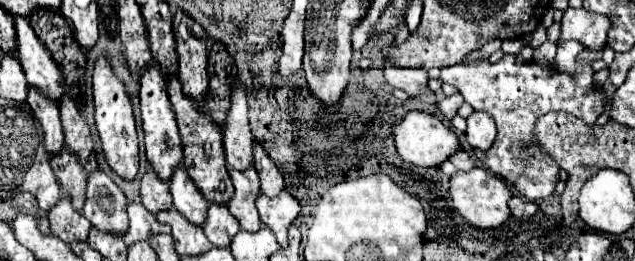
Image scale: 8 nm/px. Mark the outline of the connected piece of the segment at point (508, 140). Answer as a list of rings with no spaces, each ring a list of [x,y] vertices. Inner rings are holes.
[[[505,55],[499,63],[489,63],[487,59],[477,59],[471,63],[451,65],[441,69],[441,81],[459,89],[463,99],[475,109],[489,113],[497,123],[497,139],[487,149],[475,149],[475,155],[489,171],[503,177],[529,201],[545,199],[555,193],[559,181],[559,165],[541,153],[537,141],[533,139],[533,125],[537,119],[551,111],[565,111],[581,117],[585,123],[595,123],[603,113],[605,93],[595,87],[595,91],[585,91],[575,85],[573,77],[557,71],[549,63],[517,63],[515,55]]]

